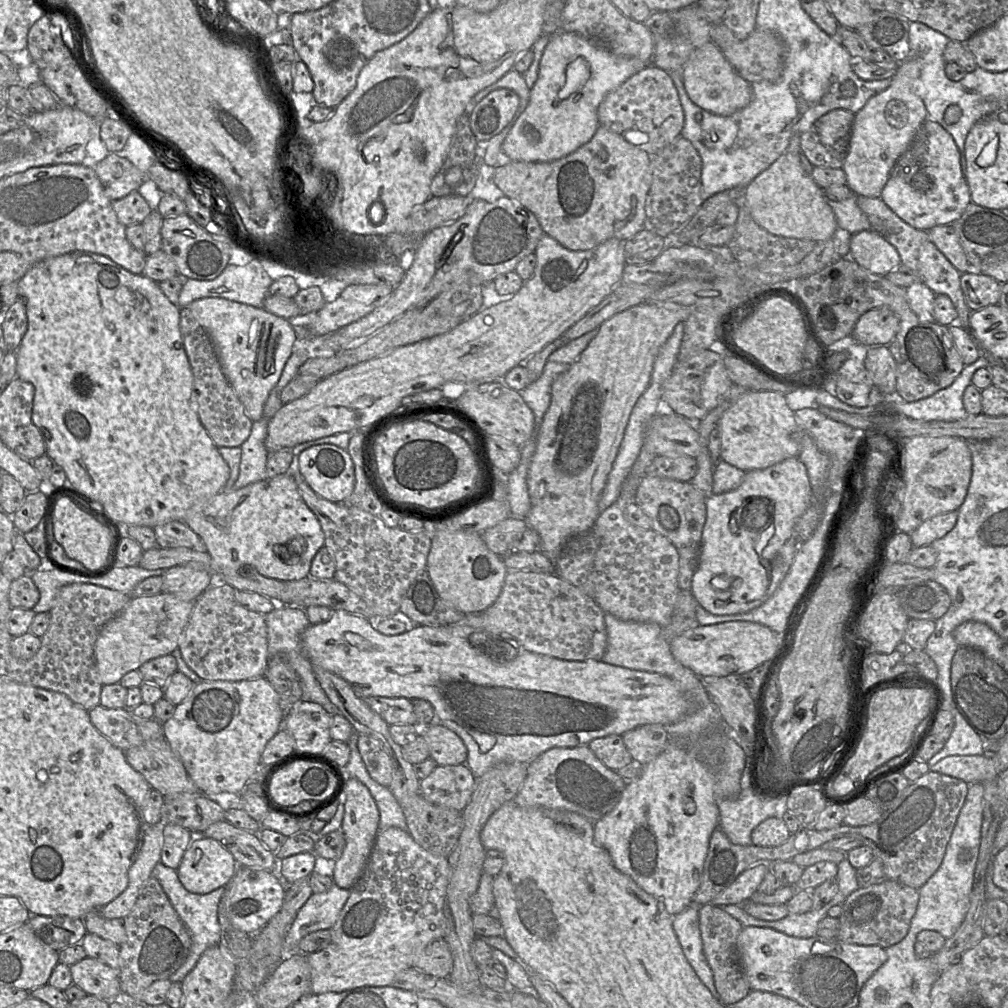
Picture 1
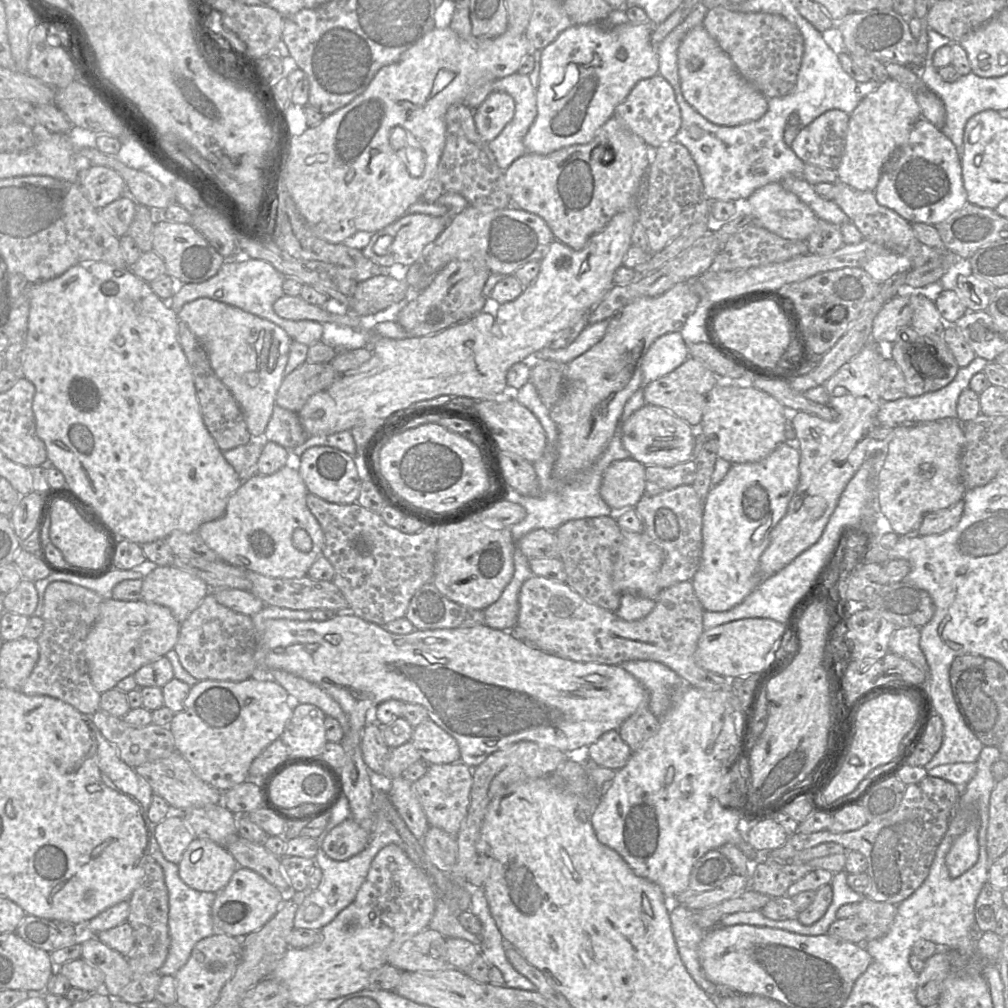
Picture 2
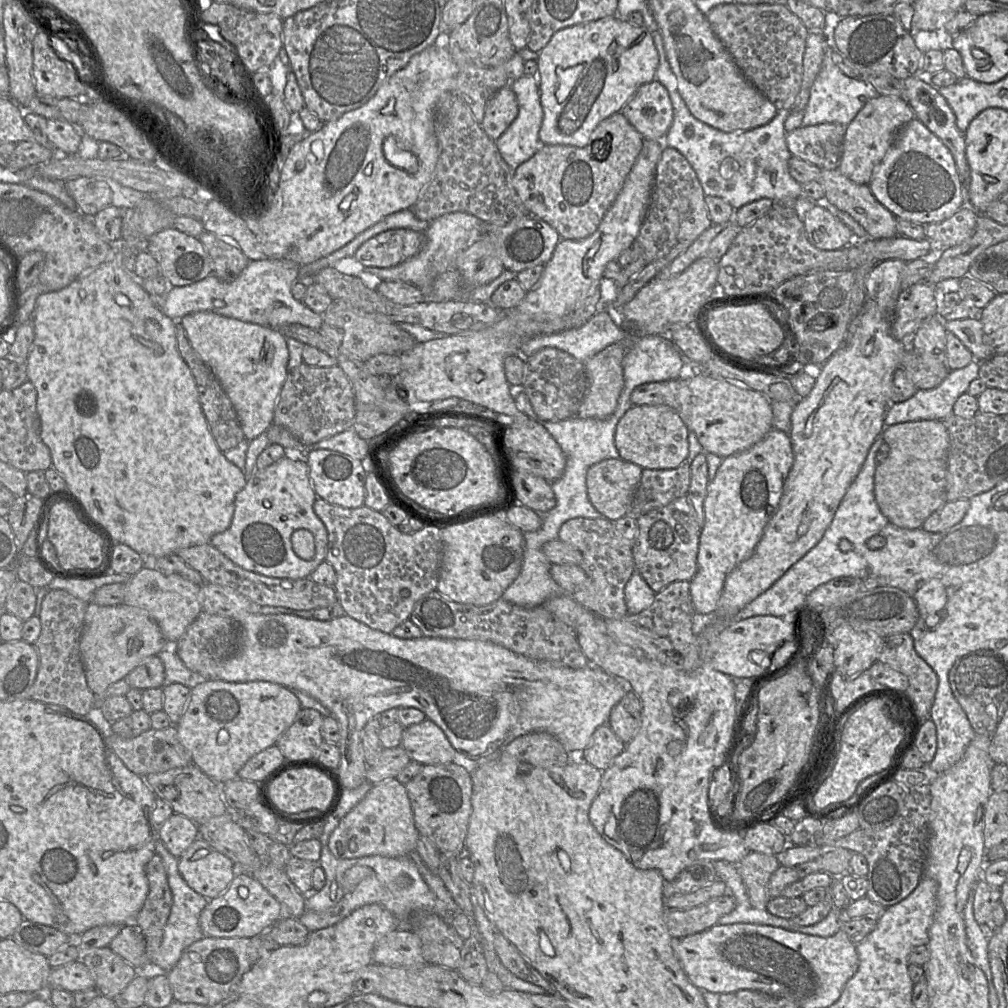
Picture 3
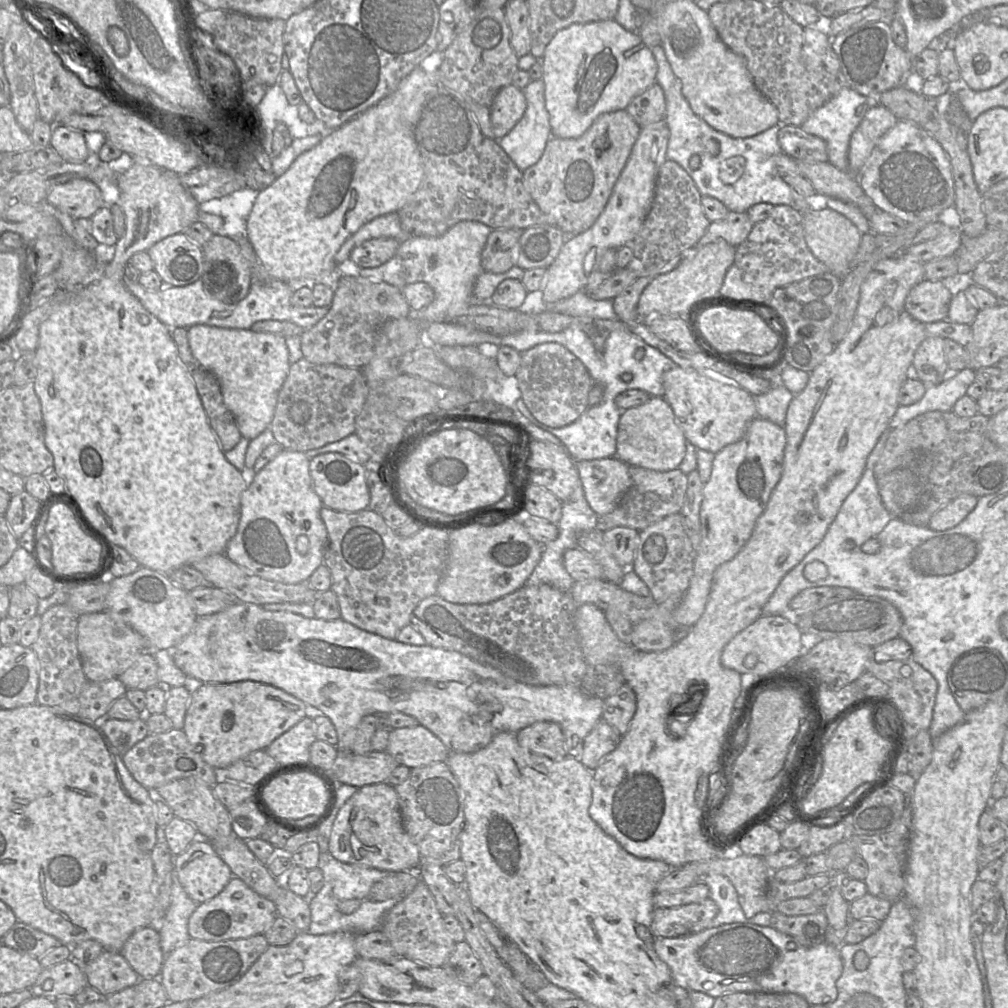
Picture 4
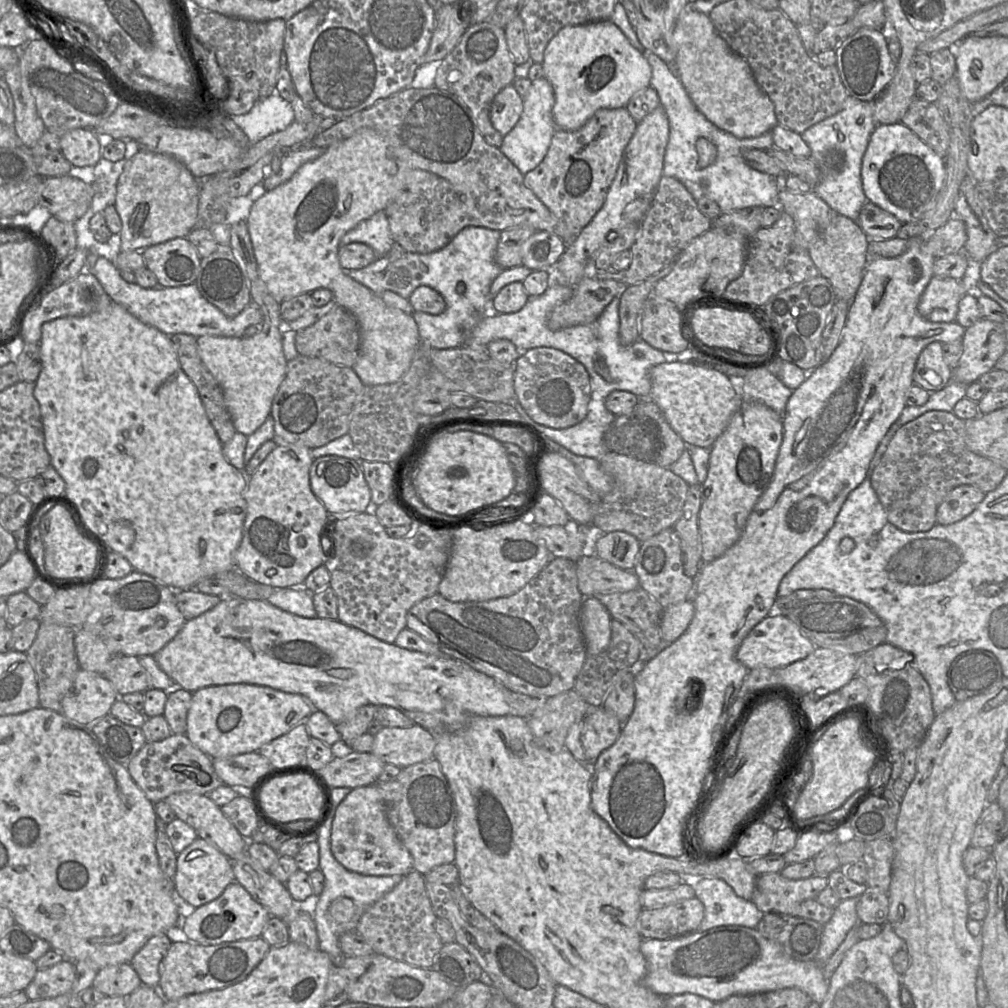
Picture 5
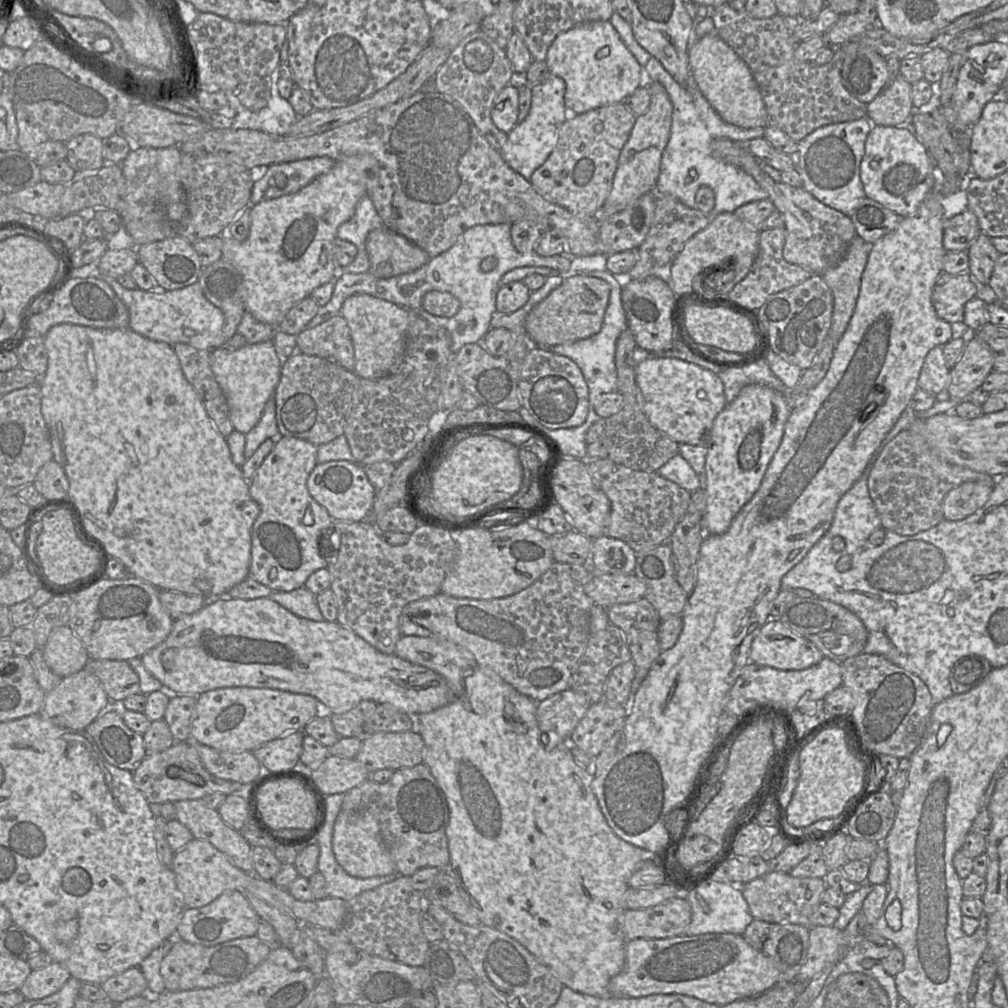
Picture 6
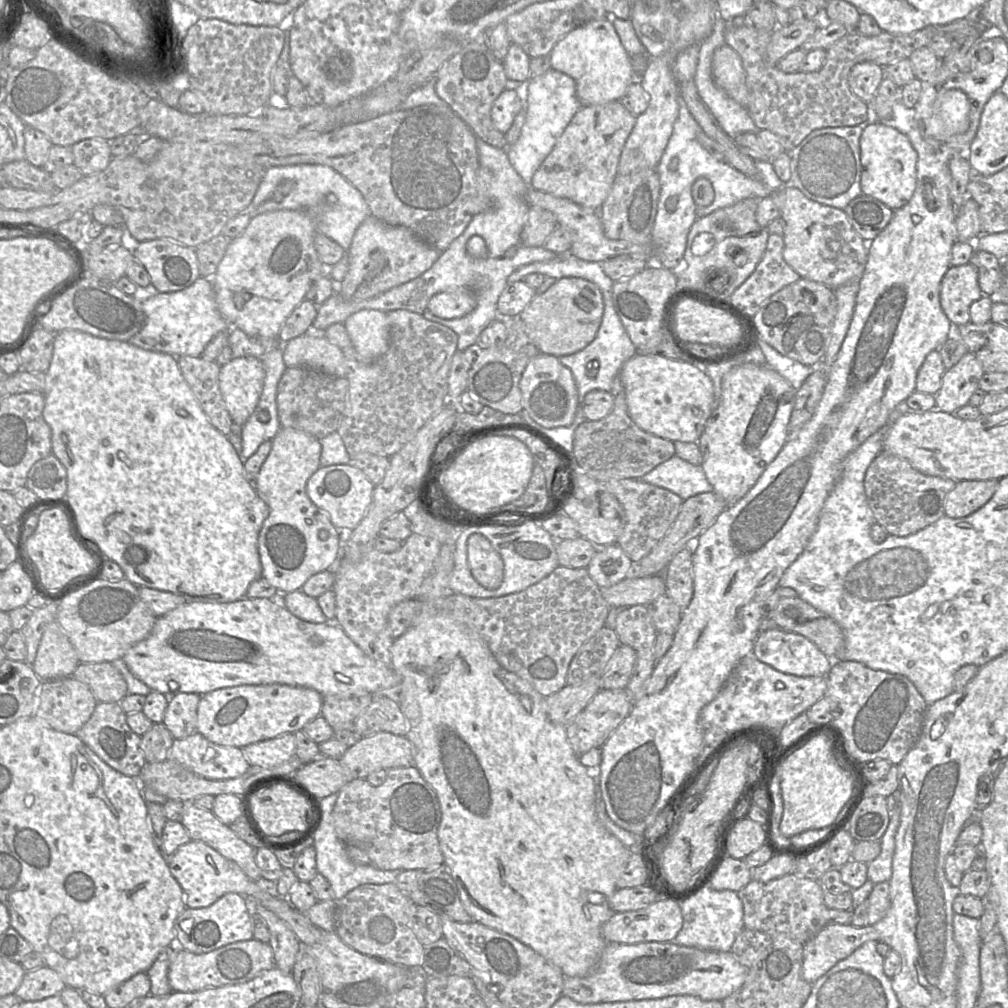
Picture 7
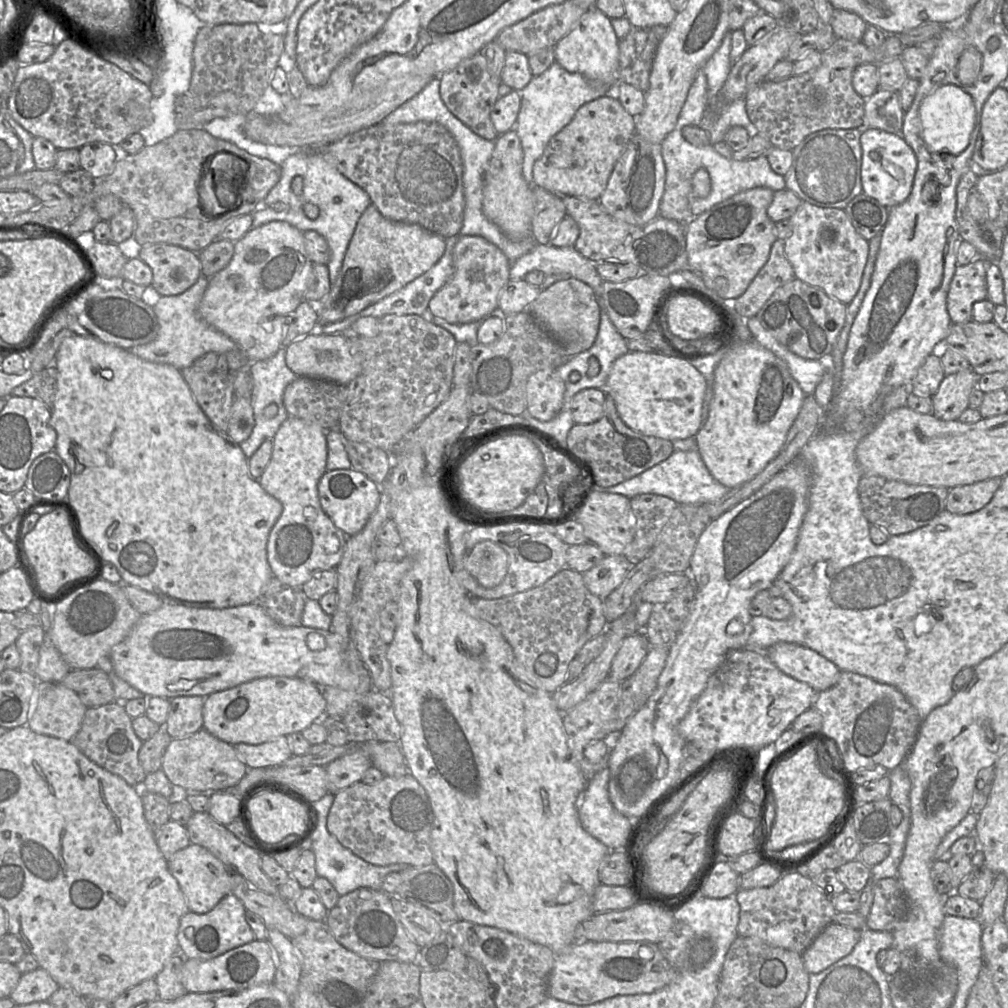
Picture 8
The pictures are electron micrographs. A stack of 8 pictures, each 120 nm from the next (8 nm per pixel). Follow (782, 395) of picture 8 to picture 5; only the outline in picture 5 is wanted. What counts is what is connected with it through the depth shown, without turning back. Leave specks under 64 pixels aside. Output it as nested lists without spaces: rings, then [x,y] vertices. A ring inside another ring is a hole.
[[[761,402],[744,403],[710,448],[708,476],[702,484],[702,501],[698,514],[702,563],[720,557],[741,536],[754,505],[773,477],[783,433],[782,415]]]

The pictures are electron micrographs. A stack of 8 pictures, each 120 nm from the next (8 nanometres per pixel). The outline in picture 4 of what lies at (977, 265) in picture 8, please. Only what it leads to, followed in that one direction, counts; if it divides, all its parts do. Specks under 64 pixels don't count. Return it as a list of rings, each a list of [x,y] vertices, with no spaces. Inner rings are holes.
[[[924,279],[909,291],[905,309],[919,322],[938,322],[947,318],[951,299],[951,292],[941,280]]]

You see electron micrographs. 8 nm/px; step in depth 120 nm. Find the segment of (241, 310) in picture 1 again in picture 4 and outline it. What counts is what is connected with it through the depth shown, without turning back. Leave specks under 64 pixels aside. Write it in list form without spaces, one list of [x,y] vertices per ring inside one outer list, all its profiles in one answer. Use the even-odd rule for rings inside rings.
[[[195,324],[188,328],[188,339],[193,356],[218,379],[224,403],[233,414],[242,437],[252,440],[269,428],[274,417],[279,392],[290,369],[285,338],[271,333],[257,333],[251,329]]]

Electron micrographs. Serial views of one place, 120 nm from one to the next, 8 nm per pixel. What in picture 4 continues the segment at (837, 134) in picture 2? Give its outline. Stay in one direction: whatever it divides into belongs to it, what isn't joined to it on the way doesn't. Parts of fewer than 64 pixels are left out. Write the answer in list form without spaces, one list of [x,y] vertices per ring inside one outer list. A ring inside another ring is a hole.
[[[782,125],[778,132],[778,142],[783,153],[795,160],[807,162],[827,162],[826,142],[805,132],[799,126]]]

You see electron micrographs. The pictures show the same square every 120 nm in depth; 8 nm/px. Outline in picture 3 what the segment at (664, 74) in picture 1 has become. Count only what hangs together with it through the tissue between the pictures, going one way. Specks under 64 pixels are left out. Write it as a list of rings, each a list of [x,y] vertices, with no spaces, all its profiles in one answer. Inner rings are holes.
[[[656,79],[639,87],[621,111],[644,139],[663,141],[673,122],[667,89]]]

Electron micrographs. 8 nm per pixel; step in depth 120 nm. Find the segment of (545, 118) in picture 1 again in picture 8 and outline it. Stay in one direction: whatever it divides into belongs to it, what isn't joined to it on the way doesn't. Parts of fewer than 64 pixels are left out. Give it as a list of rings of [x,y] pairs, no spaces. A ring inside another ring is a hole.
[[[596,8],[587,10],[572,30],[555,46],[555,62],[570,73],[583,75],[594,88],[614,88],[619,83],[619,39],[611,19]]]

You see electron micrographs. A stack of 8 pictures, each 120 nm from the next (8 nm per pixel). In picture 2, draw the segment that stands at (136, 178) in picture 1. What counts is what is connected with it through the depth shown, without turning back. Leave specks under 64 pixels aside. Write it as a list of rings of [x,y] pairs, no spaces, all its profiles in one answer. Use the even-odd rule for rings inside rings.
[[[91,166],[79,171],[78,183],[85,197],[96,209],[102,209],[122,197],[126,187],[123,178],[105,166]]]

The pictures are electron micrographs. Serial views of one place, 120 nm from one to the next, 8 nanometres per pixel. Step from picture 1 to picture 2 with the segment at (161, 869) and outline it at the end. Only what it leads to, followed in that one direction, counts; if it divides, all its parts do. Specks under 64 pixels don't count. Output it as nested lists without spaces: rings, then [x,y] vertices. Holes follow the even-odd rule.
[[[156,841],[150,856],[151,860],[156,861],[162,867],[169,894],[168,926],[171,944],[167,959],[158,972],[162,976],[174,976],[188,961],[194,946],[200,940],[216,933],[212,905],[217,893],[198,891],[188,886],[179,876],[178,865],[164,857]]]

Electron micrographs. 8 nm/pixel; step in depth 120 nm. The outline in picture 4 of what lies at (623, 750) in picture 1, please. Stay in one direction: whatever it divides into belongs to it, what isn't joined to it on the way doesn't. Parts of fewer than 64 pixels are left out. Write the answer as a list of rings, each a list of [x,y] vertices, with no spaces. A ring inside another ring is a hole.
[[[602,718],[584,739],[581,763],[593,773],[601,760],[617,748],[621,737],[622,735]]]

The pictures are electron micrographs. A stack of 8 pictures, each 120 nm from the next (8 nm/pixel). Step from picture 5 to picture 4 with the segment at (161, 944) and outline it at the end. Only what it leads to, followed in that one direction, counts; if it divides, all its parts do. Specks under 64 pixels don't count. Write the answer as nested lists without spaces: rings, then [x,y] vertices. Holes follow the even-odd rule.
[[[148,926],[136,930],[127,939],[120,953],[140,978],[159,978],[166,955],[161,948],[158,928]]]

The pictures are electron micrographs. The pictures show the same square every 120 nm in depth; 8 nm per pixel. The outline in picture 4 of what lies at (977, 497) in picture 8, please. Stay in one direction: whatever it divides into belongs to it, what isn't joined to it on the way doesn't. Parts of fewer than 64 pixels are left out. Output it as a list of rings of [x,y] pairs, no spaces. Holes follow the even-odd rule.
[[[961,495],[939,509],[930,519],[928,528],[945,531],[960,524],[975,508],[978,498],[973,495]]]

